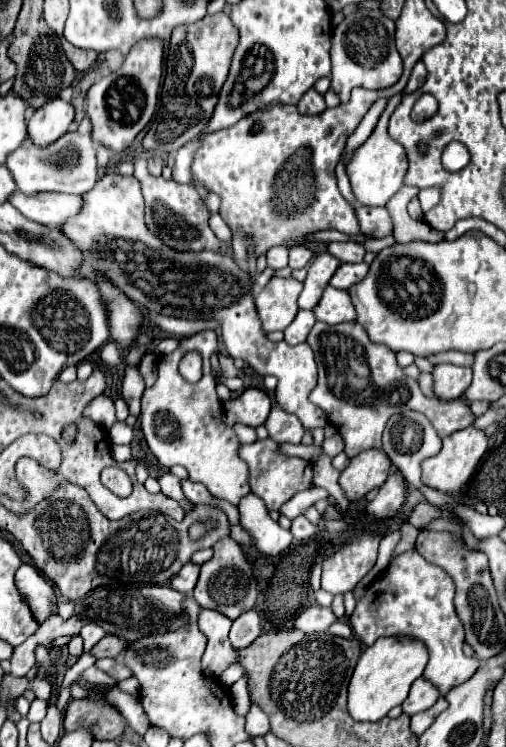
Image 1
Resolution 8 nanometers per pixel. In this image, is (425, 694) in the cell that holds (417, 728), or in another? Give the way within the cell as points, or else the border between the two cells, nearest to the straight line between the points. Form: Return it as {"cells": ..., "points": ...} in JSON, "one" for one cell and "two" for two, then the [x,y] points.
{"cells":"two","points":[[410,718],[413,715],[416,715],[417,713],[421,713],[421,711],[430,709],[437,702],[437,699],[439,699],[439,697],[442,696]]}

